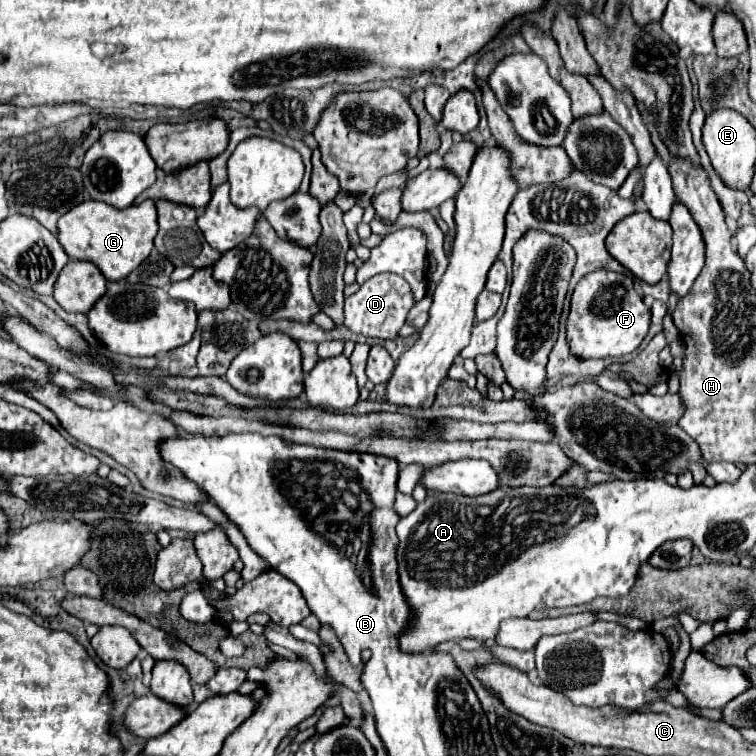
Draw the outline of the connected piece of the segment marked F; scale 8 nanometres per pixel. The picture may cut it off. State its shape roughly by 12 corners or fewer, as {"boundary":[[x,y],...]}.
{"boundary":[[624,273],[580,279],[568,317],[580,359],[624,357],[650,309]]}

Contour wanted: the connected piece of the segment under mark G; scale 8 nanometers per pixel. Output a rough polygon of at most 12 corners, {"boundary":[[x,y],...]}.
{"boundary":[[90,199],[58,219],[72,259],[108,281],[150,255],[152,199],[124,209]]}

